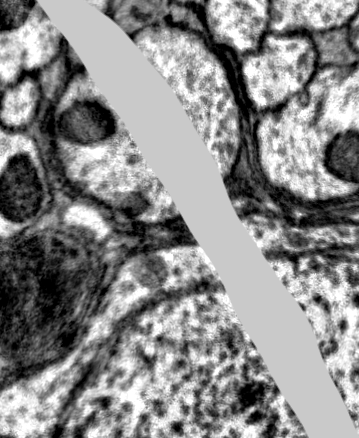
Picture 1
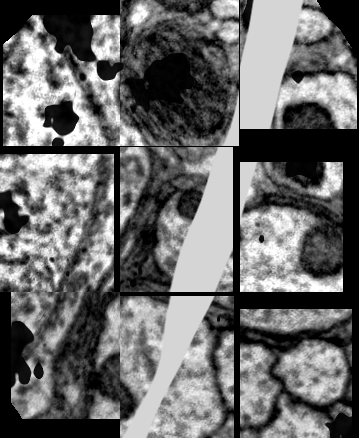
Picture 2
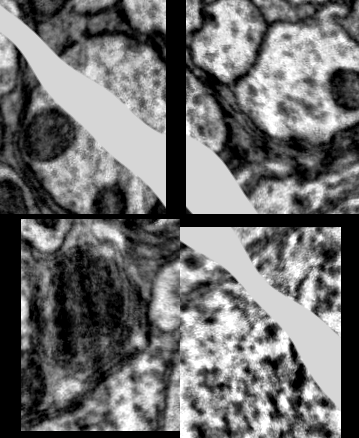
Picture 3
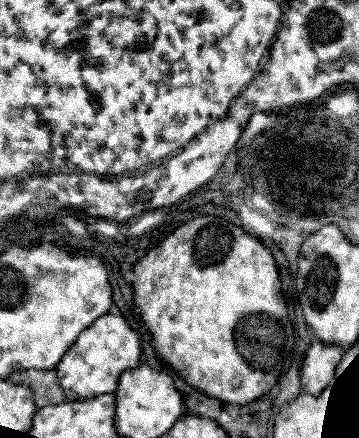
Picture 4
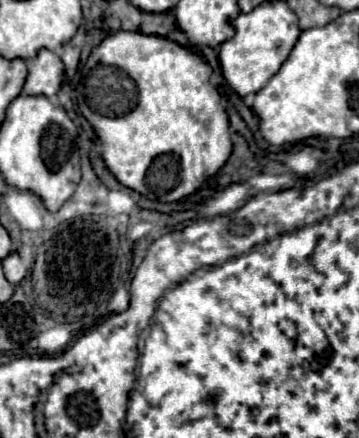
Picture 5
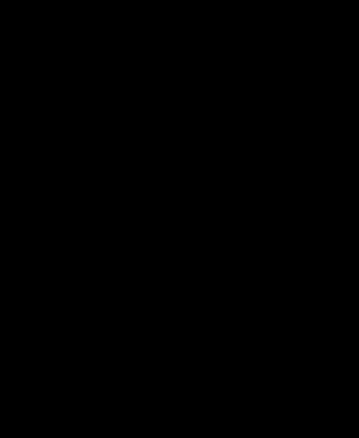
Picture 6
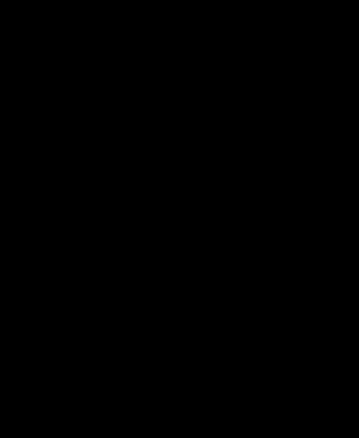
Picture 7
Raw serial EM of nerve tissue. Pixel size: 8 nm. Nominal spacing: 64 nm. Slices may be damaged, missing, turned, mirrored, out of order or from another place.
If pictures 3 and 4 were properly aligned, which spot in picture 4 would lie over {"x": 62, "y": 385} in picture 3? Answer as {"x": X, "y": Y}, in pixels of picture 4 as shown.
{"x": 347, "y": 111}

